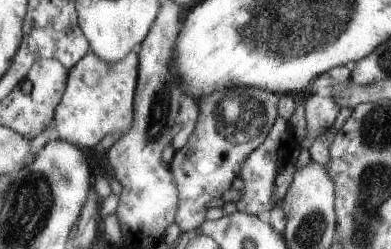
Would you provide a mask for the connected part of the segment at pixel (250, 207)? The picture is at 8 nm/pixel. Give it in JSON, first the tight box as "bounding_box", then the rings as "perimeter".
{"bounding_box":[235,116,299,215],"perimeter":[[[278,116],[264,142],[245,158],[241,171],[238,174],[235,186],[244,194],[242,200],[236,203],[238,211],[251,215],[259,215],[262,212],[268,212],[268,210],[276,206],[272,202],[274,179],[281,172],[282,168],[290,162],[291,152],[296,147],[299,147],[299,142],[296,139],[297,136],[291,130],[289,121]]]}

